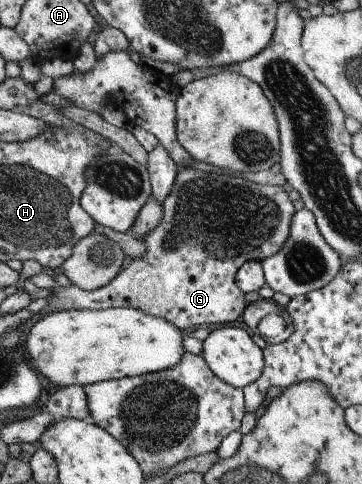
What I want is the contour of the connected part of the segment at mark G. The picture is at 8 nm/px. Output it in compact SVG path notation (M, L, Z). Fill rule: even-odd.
M185 168L177 172L172 190L161 207L162 218L158 227L144 235L141 241L144 245L142 257L134 261L127 260L112 281L95 291L80 290L72 284L68 287L54 287L46 299L46 307L35 318L61 310L131 308L150 317L166 319L185 333L198 328L198 325L223 326L224 323L234 323L246 305L243 292L235 285L236 271L245 262L261 262L284 246L298 204L294 195L286 193L281 186L257 185L232 174L218 175Z

